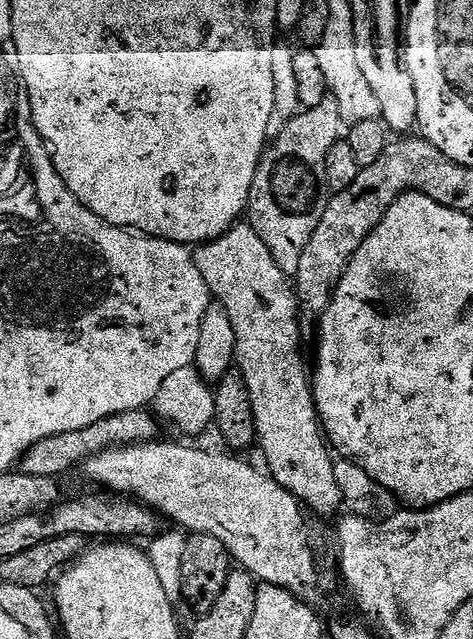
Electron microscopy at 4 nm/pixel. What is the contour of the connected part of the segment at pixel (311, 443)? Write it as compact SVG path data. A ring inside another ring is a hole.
M247 222L236 224L221 238L198 245L193 255L214 303L225 306L225 314L229 314L229 322L233 322L233 334L237 338L235 364L237 371L245 378L245 386L249 386L249 398L253 398L257 448L263 451L266 471L282 488L289 490L289 494L296 496L304 509L312 513L315 511L319 516L333 515L343 508L335 473L336 457L319 422L308 365L307 368L303 365L303 352L299 349L301 305L292 281L281 270L281 266L273 262L273 254L269 254L269 246L261 242L261 234L257 234L257 230L253 230Z

